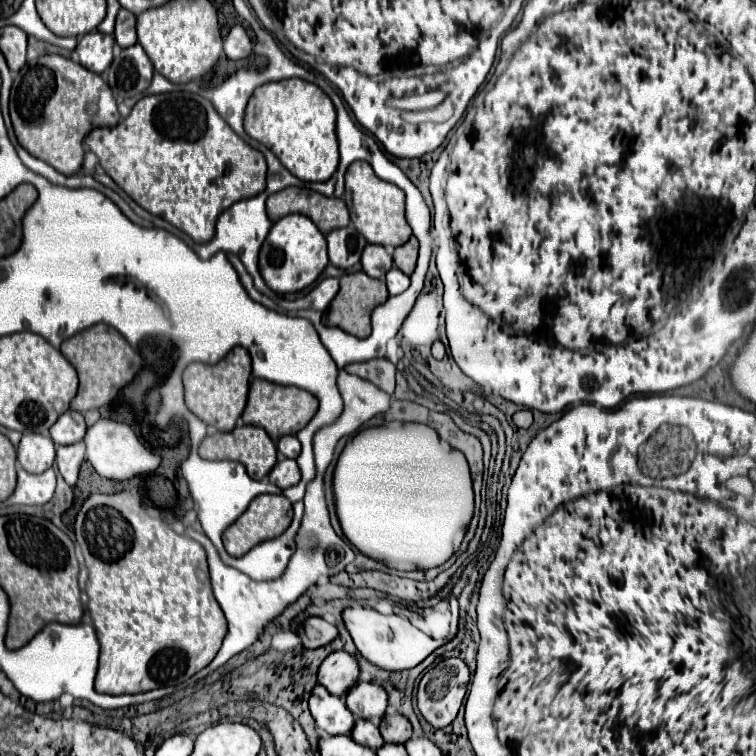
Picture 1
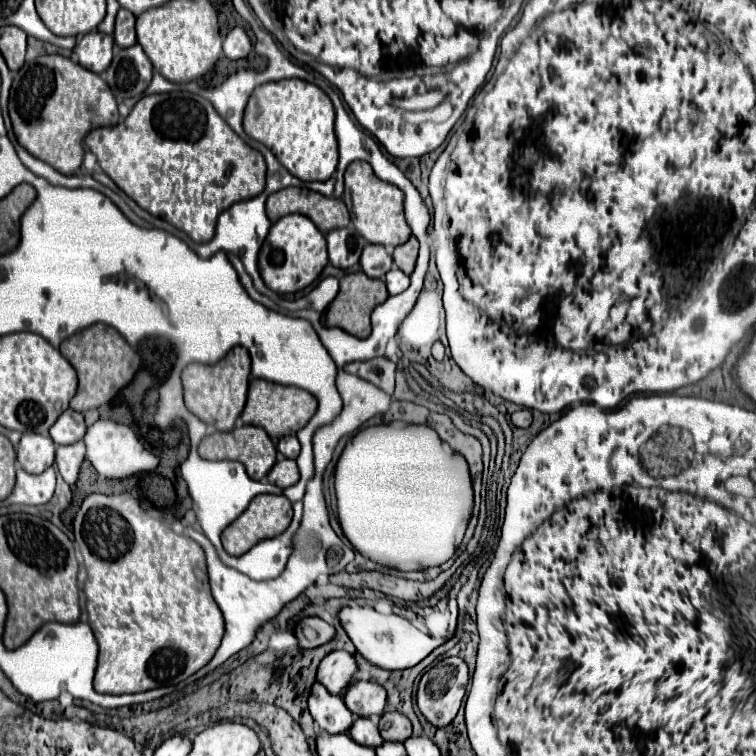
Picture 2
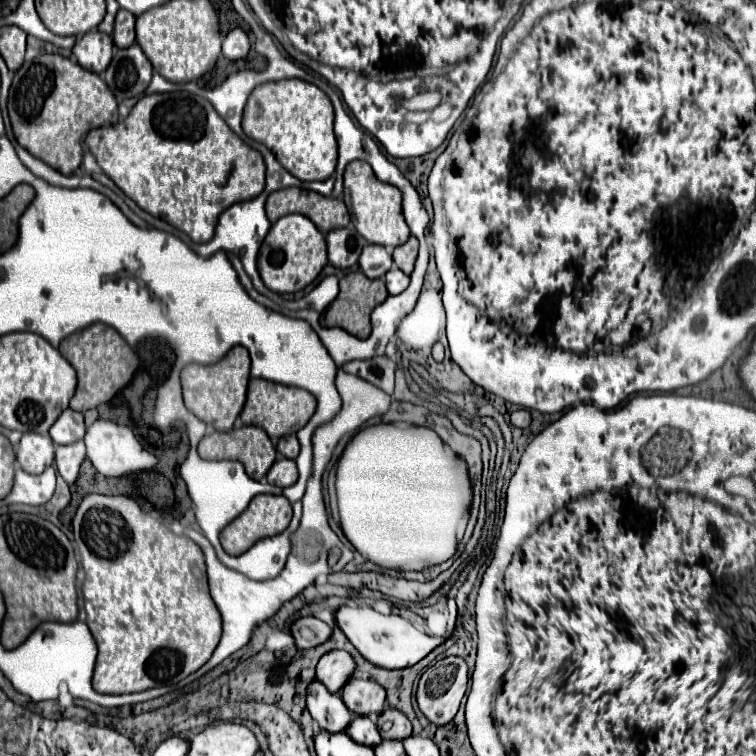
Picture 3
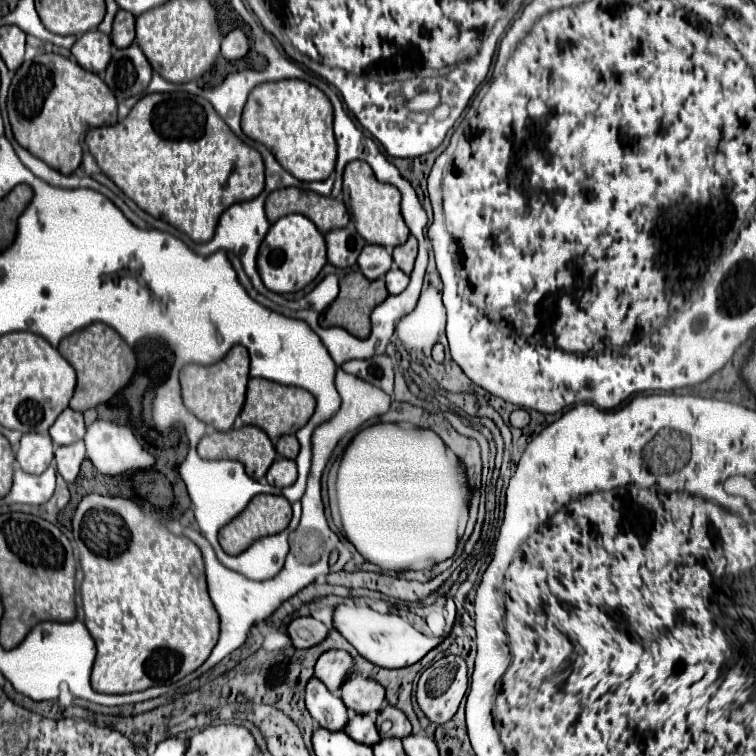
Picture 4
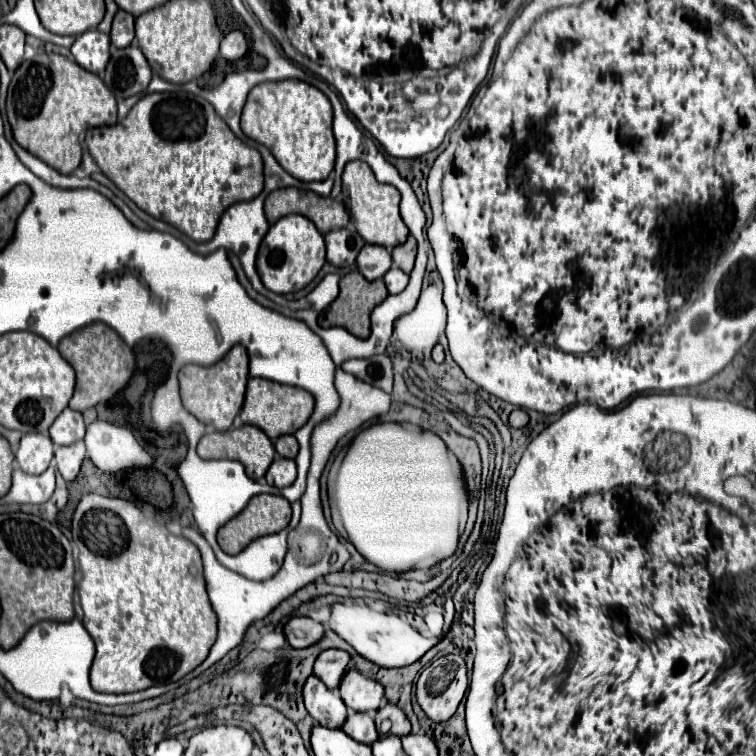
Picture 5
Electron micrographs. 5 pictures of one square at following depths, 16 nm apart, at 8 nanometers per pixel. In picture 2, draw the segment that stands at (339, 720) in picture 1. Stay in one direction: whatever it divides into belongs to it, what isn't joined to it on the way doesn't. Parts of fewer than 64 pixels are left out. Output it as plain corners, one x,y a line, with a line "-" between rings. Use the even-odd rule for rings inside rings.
320,682
310,686
308,694
308,710
316,720
318,728
328,734
344,734
348,732
354,716
348,712
342,696
328,692

